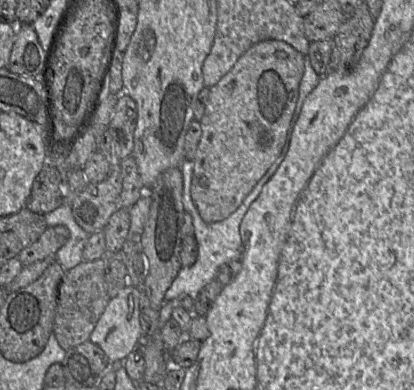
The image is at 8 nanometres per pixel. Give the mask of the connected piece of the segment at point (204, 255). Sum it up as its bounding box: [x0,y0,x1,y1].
[159,57,320,325]

